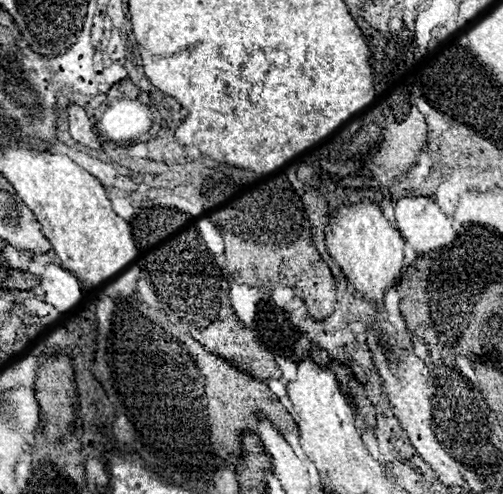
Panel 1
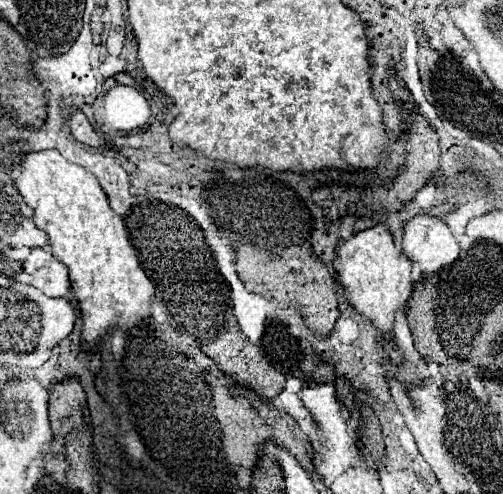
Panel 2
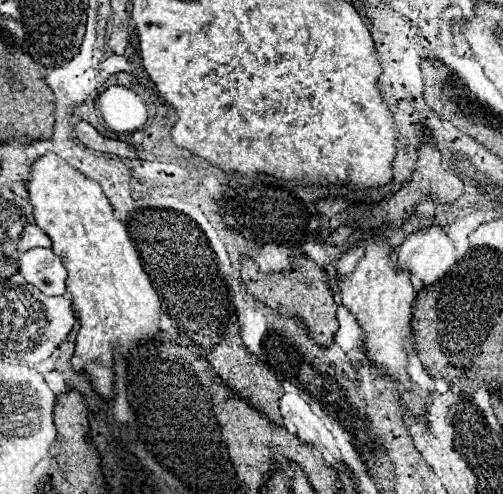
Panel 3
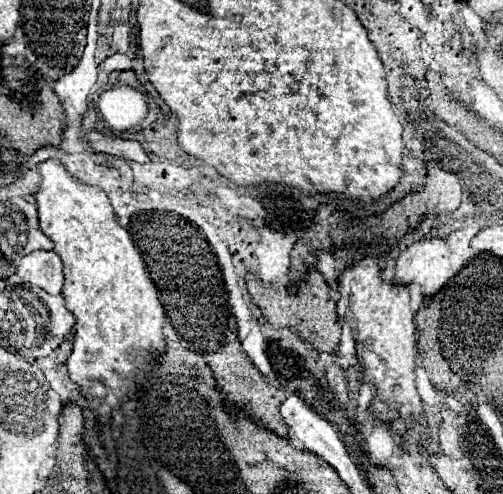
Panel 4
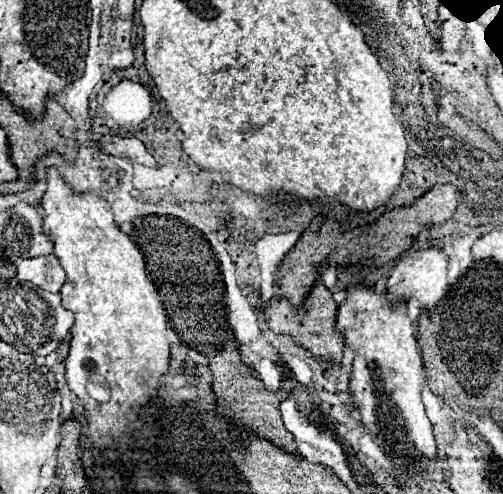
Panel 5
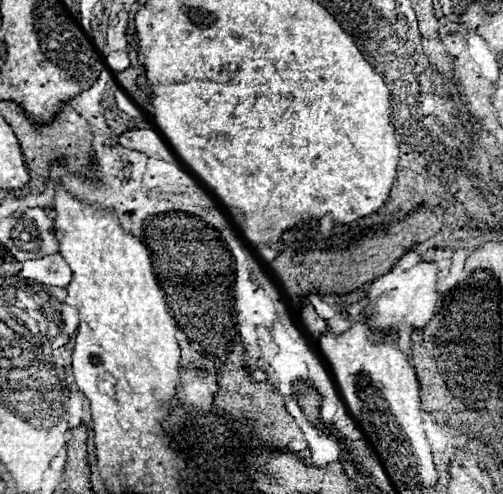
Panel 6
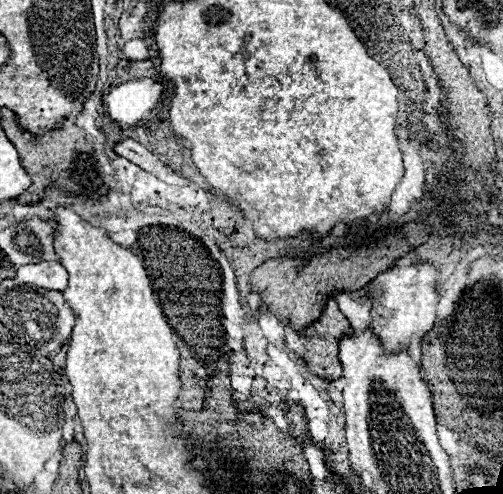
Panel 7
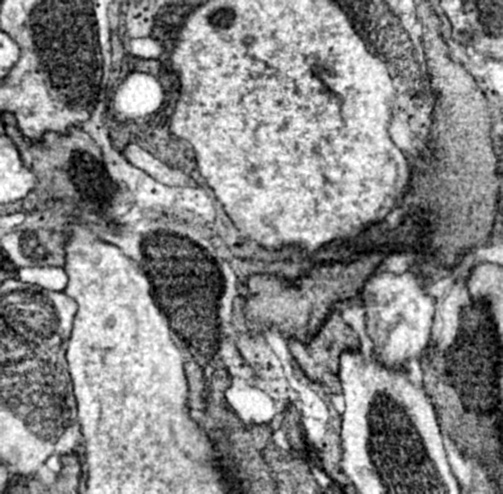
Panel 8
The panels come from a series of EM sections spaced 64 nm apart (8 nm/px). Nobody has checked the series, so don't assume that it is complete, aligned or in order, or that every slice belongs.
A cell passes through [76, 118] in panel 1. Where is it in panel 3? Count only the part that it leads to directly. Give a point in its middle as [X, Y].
[86, 133]

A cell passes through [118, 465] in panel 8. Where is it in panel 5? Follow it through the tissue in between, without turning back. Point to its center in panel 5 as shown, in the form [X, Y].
[120, 348]

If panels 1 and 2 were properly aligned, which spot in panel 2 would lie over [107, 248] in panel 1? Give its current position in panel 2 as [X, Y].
[98, 237]

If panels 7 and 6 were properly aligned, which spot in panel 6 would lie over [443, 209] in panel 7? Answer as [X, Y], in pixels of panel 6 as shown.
[437, 213]

